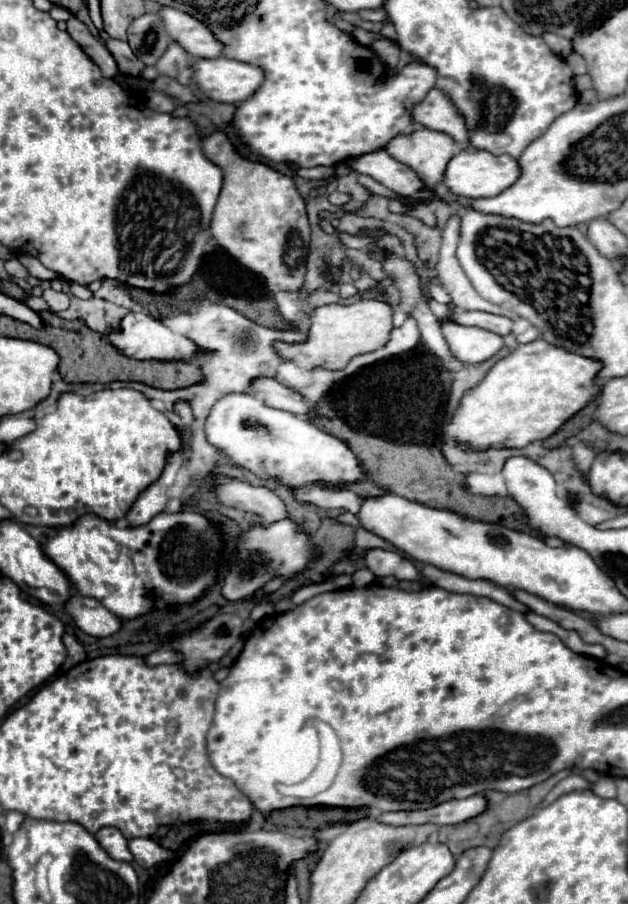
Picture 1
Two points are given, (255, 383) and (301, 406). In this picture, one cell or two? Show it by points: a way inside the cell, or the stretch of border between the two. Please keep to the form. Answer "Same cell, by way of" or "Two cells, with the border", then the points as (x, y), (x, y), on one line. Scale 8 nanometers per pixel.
Same cell, by way of (277, 397)

